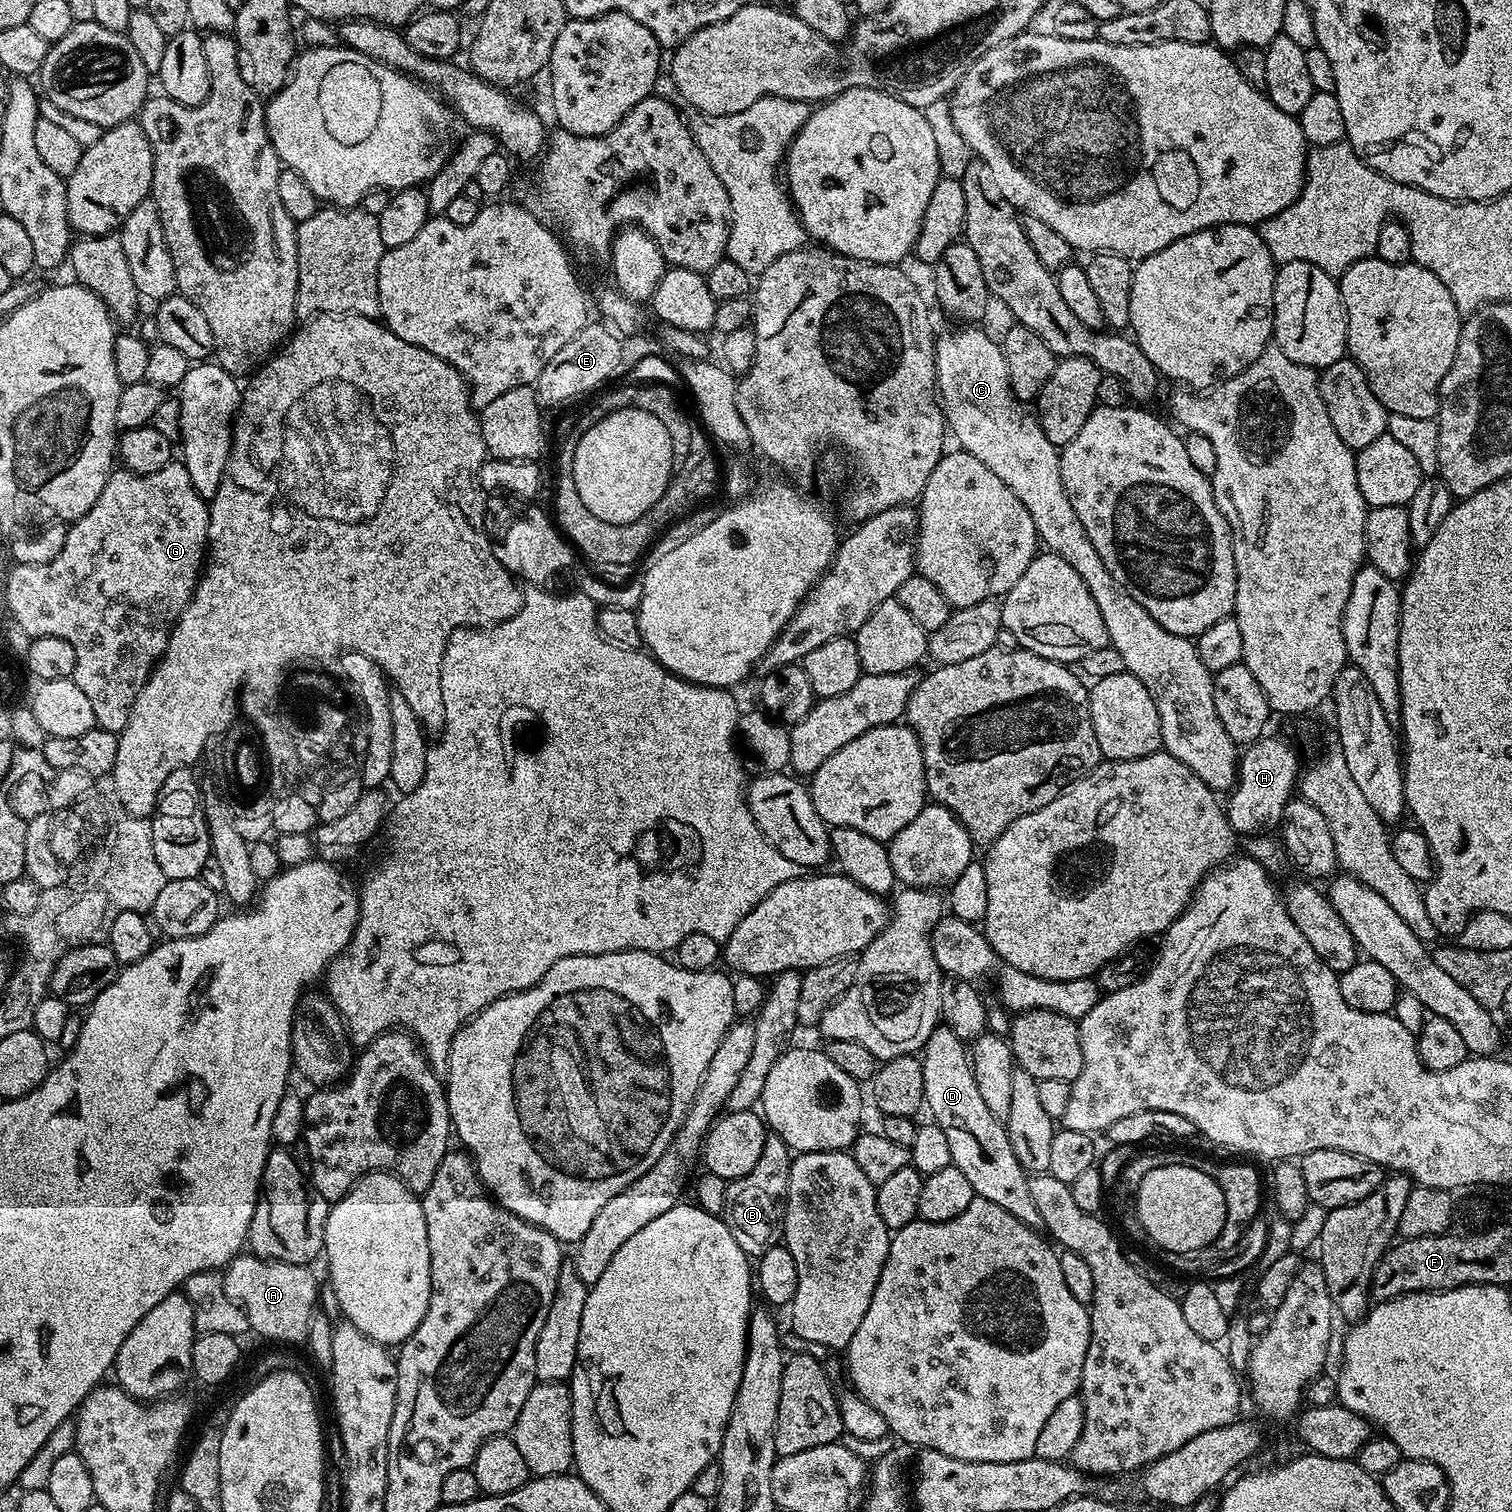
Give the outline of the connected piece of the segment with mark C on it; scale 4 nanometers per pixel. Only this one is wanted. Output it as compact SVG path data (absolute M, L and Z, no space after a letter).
M954 326L949 332L940 332L936 337L936 387L938 389L938 399L940 407L944 414L944 423L947 431L956 435L956 440L961 449L970 454L974 454L974 458L978 458L978 462L983 462L986 466L990 466L990 470L994 470L994 474L998 474L998 478L1002 478L1002 482L1006 482L1006 486L1010 486L1010 490L1014 490L1014 494L1018 498L1018 502L1022 502L1022 506L1026 506L1026 510L1030 510L1030 518L1034 518L1034 526L1039 543L1043 545L1047 551L1058 554L1062 558L1066 558L1066 562L1070 562L1070 566L1074 566L1074 570L1078 570L1078 574L1082 574L1082 582L1086 582L1086 590L1090 590L1090 594L1094 598L1094 602L1098 602L1098 614L1102 614L1102 622L1106 626L1106 634L1108 642L1114 650L1118 650L1118 654L1122 654L1122 662L1124 667L1130 674L1134 674L1134 678L1138 678L1138 682L1142 682L1142 686L1146 686L1146 690L1150 690L1150 694L1154 698L1154 702L1158 706L1158 718L1160 719L1160 742L1163 751L1169 752L1174 758L1178 758L1186 766L1190 766L1190 770L1194 770L1194 774L1198 774L1198 778L1202 778L1202 782L1206 782L1206 786L1210 786L1212 791L1217 794L1227 793L1235 788L1238 779L1238 745L1230 738L1230 734L1226 734L1226 726L1222 726L1222 721L1218 718L1218 710L1214 710L1214 694L1212 693L1213 673L1200 660L1200 655L1196 649L1195 643L1187 636L1179 636L1178 634L1170 634L1170 630L1163 628L1158 622L1154 622L1154 618L1150 618L1150 614L1142 606L1138 606L1138 602L1134 602L1134 598L1130 598L1128 589L1124 588L1118 582L1114 582L1114 578L1110 574L1110 570L1106 570L1106 566L1102 562L1102 558L1098 558L1098 550L1094 550L1094 542L1090 542L1090 534L1086 534L1086 526L1082 526L1082 522L1078 519L1078 514L1074 514L1074 506L1070 506L1070 498L1066 494L1066 486L1062 482L1062 474L1060 473L1060 452L1057 445L1050 442L1050 438L1046 438L1046 434L1042 434L1040 422L1036 419L1031 411L1028 412L1023 403L1017 400L1016 395L1012 392L1010 386L1010 378L1006 370L1006 358L1004 357L1003 347L999 343L996 344L983 332L980 326Z

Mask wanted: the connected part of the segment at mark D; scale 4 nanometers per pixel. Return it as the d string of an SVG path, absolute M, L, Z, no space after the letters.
M938 1026L932 1031L922 1049L922 1078L925 1107L927 1111L930 1110L933 1123L938 1125L942 1134L949 1140L952 1165L969 1179L973 1193L981 1200L994 1202L1024 1224L1037 1230L1043 1229L1042 1216L1030 1195L1029 1175L1014 1155L1007 1127L1003 1121L991 1114L986 1102L979 1096L969 1049L965 1041L960 1040L958 1034L954 1034L954 1030Z

